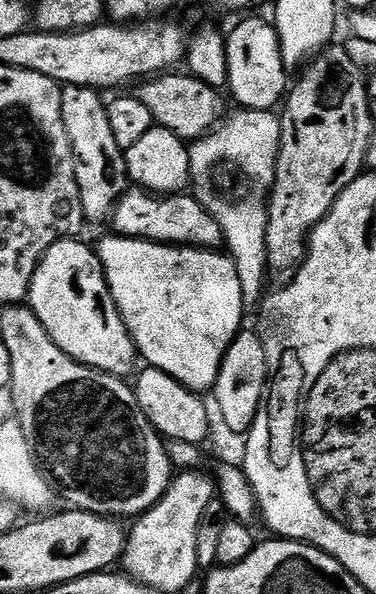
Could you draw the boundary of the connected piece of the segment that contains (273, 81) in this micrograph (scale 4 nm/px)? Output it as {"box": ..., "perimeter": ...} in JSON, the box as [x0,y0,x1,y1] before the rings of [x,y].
{"box":[227,18,290,110],"perimeter":[[[248,18],[240,22],[227,35],[228,84],[227,89],[237,98],[245,110],[272,110],[281,105],[290,86],[289,71],[284,68],[284,57],[280,51],[280,38],[271,21]]]}

